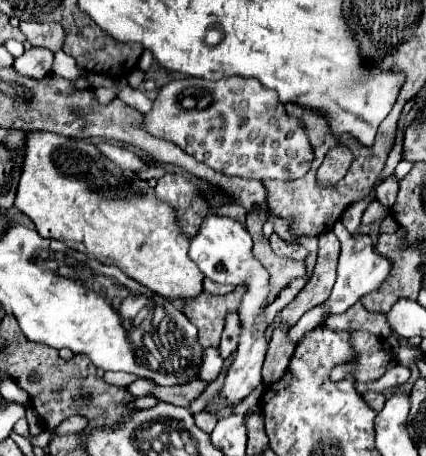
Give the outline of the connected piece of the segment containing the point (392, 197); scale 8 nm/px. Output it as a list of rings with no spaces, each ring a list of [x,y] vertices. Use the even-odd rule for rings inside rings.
[[[393,174],[381,183],[381,185],[378,185],[376,195],[381,205],[388,209],[393,206],[397,197],[398,187],[399,182],[395,179],[395,175]]]

